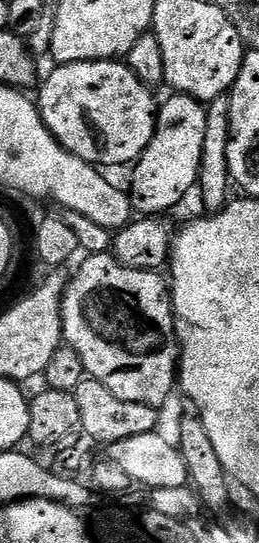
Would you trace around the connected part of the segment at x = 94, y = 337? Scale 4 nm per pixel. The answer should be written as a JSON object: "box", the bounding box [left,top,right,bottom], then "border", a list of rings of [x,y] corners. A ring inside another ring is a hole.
{"box":[63,253,179,408],"border":[[[110,253],[93,254],[84,259],[79,271],[70,275],[63,291],[63,342],[81,356],[84,371],[105,384],[109,392],[121,396],[121,400],[163,408],[171,393],[177,390],[179,373],[175,309],[171,306],[171,292],[164,275],[154,270],[123,266]]]}

